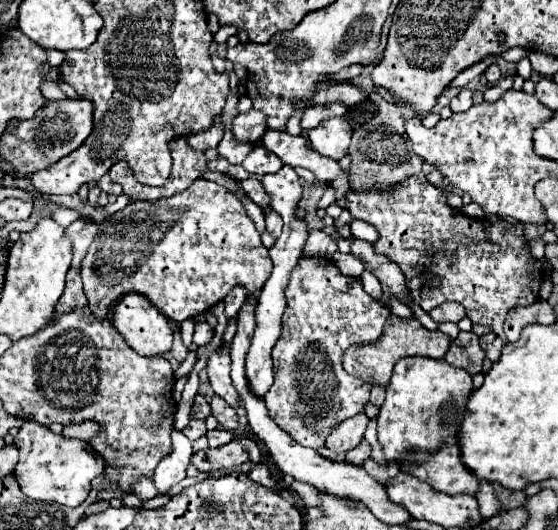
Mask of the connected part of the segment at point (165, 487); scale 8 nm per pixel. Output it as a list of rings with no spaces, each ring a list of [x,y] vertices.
[[[173,429],[171,437],[173,437],[173,451],[155,469],[153,483],[159,489],[159,493],[167,493],[175,483],[185,479],[185,471],[191,463],[191,455],[193,455],[191,441],[181,431]]]

